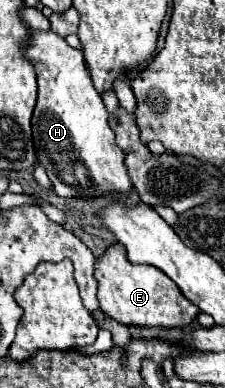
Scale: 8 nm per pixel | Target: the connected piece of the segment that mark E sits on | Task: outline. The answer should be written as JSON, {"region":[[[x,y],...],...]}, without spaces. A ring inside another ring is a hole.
{"region":[[[115,243],[107,247],[107,251],[95,261],[95,281],[97,281],[97,297],[101,303],[101,311],[123,323],[123,325],[139,325],[139,327],[185,327],[189,325],[199,309],[175,289],[175,283],[159,273],[153,265],[133,265],[127,261],[125,247]]]}

